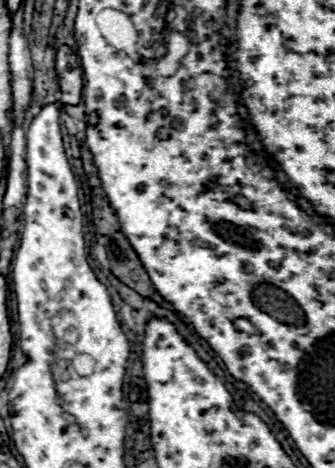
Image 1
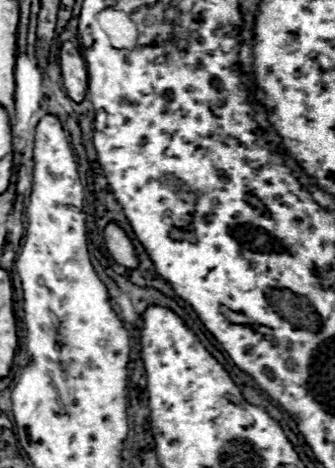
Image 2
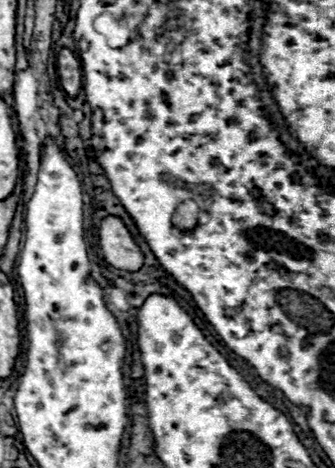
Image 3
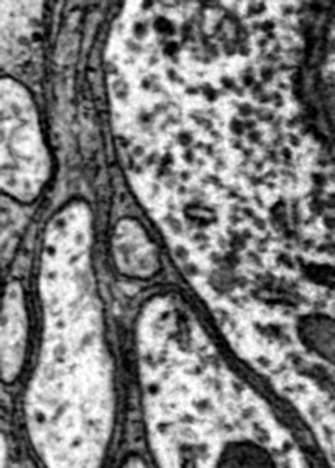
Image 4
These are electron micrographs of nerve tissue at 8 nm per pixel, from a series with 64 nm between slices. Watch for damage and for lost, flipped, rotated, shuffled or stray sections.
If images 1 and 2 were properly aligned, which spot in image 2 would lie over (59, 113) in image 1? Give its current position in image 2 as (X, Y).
(62, 112)

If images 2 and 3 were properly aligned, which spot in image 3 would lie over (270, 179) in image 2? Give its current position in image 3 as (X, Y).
(268, 175)

